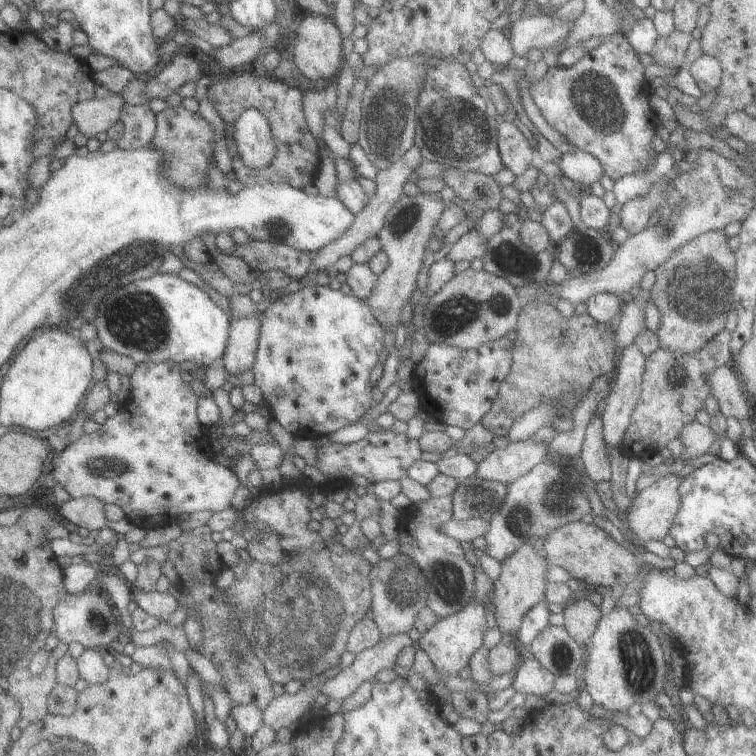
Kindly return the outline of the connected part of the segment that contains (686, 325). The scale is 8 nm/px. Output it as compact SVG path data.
M707 231L675 250L665 262L654 268L654 283L643 292L645 298L659 311L660 321L656 337L658 346L677 355L694 353L724 328L725 312L729 312L729 284L733 280L733 250L721 231Z

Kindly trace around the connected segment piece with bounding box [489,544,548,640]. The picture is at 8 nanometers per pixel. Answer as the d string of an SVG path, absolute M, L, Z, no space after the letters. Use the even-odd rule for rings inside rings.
M529 544L521 545L514 553L506 556L500 562L501 571L494 581L493 599L489 602L493 605L493 616L497 628L501 633L509 635L511 640L517 634L518 626L523 615L534 604L544 600L544 590L547 584L545 571L548 564L542 555L535 552Z

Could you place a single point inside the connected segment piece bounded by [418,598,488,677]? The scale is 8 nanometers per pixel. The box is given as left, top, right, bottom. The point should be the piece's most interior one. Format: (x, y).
(449, 642)

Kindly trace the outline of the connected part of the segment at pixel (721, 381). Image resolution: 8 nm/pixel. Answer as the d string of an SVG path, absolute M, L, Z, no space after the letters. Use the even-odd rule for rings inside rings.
M729 364L714 368L706 378L710 394L719 405L719 413L737 421L749 420L750 401L743 398L742 384Z

